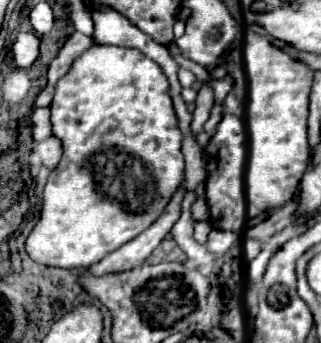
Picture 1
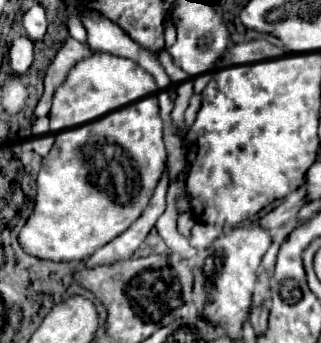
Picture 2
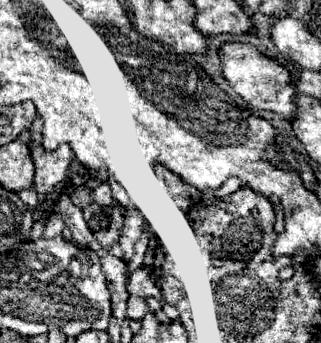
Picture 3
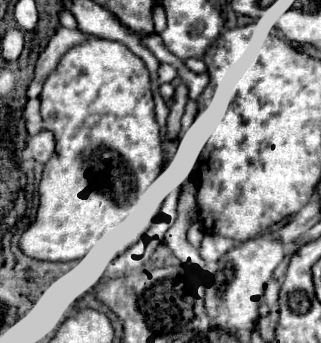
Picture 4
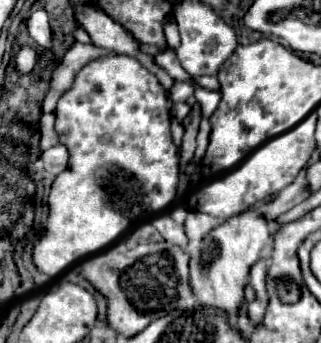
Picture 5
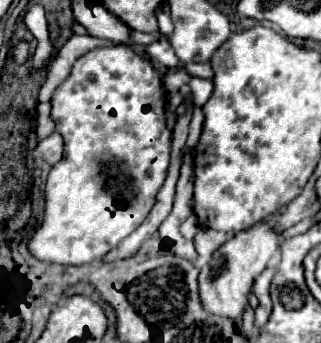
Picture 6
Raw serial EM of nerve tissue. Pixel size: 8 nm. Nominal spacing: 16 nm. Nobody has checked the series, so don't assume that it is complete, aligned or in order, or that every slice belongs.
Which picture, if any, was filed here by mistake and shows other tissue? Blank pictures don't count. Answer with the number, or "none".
3

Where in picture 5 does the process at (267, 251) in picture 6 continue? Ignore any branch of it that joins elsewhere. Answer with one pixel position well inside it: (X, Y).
(217, 275)

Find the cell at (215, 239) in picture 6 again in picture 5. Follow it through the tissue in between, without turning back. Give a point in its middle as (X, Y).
(197, 225)

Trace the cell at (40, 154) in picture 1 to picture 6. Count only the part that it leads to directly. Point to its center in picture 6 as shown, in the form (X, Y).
(51, 150)

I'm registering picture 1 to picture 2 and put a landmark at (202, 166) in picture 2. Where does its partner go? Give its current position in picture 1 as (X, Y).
(222, 176)

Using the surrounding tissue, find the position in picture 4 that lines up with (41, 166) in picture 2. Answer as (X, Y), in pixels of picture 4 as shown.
(42, 174)

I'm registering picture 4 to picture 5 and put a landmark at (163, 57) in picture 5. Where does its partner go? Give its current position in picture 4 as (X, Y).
(150, 40)

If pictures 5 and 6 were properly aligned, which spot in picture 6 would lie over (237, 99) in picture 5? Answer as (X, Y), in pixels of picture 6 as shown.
(231, 88)

